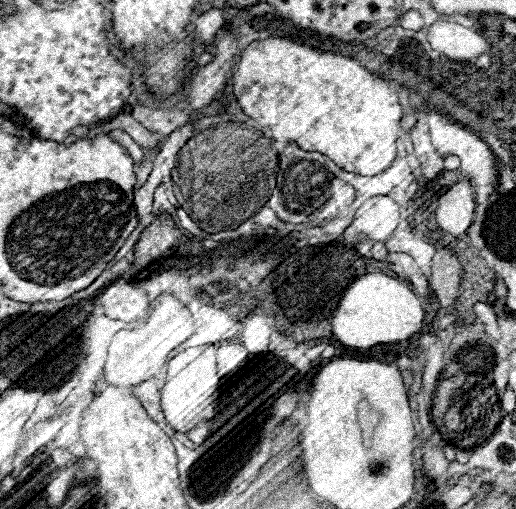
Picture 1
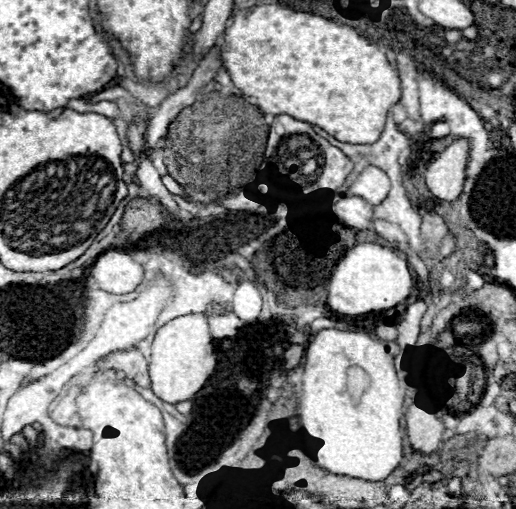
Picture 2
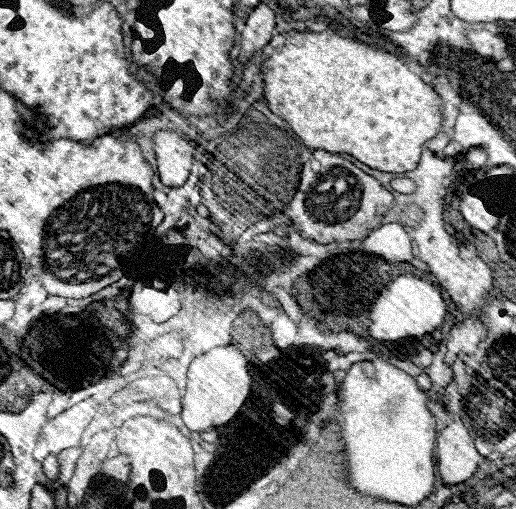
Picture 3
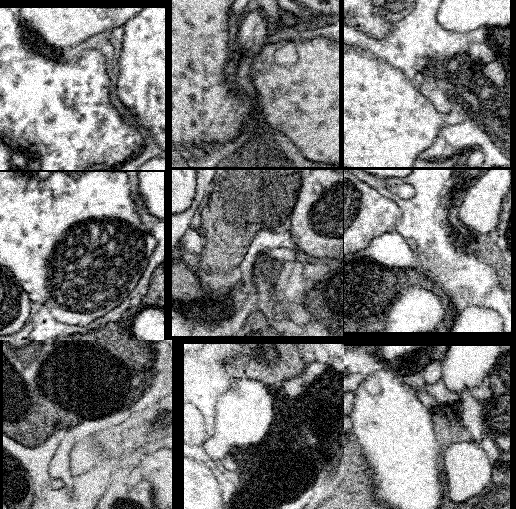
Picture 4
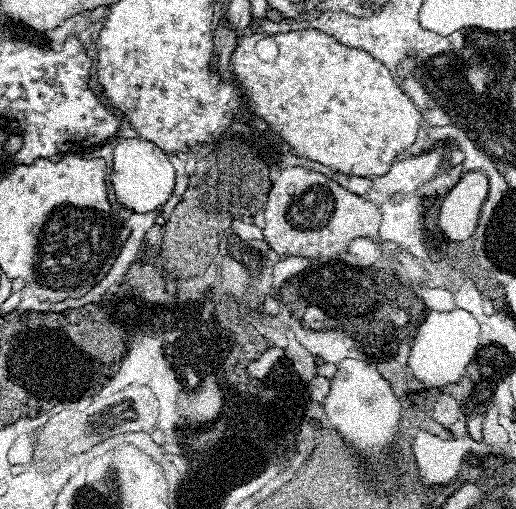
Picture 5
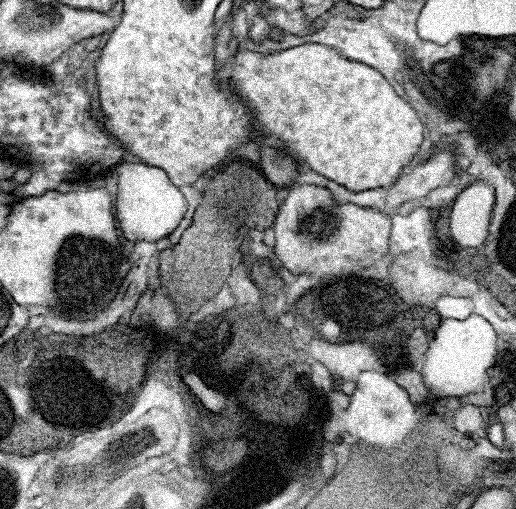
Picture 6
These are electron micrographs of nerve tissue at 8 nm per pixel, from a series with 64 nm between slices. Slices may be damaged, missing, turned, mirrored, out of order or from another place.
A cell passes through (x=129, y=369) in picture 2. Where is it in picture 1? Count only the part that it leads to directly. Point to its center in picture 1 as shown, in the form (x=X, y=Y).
(x=147, y=391)

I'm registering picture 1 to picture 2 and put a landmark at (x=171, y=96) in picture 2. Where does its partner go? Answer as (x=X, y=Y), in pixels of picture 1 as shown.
(x=181, y=126)

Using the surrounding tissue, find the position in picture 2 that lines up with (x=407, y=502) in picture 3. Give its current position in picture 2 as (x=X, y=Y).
(x=374, y=471)

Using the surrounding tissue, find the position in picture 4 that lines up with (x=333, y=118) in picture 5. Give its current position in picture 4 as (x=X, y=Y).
(x=352, y=121)

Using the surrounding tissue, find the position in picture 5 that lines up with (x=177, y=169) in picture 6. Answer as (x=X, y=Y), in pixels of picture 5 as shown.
(x=171, y=145)

